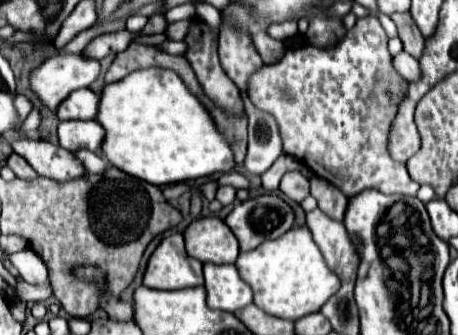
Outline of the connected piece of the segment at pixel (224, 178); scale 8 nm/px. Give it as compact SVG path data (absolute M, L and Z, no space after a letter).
M236 170L230 172L230 174L222 174L222 176L218 178L218 184L220 184L220 186L230 184L230 186L234 186L234 188L250 190L250 180L248 180L248 176L242 174L242 172L236 172Z

